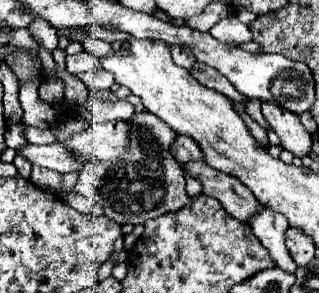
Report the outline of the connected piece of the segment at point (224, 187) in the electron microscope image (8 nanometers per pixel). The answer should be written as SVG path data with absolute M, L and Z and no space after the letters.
M202 160L188 162L184 166L184 174L198 180L202 184L202 194L216 198L230 216L236 216L236 220L244 222L248 220L248 216L252 216L252 212L262 208L244 184L228 174L208 168L208 164L204 164Z

